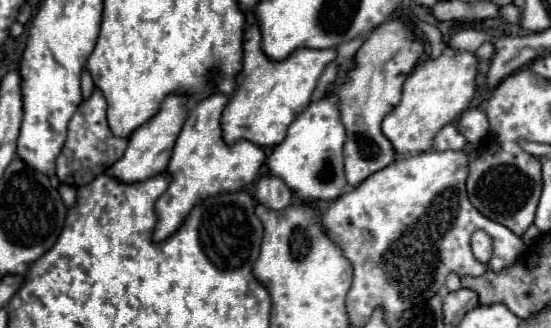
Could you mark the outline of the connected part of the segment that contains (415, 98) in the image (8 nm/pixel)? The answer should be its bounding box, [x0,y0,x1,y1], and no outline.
[382,49,478,157]

